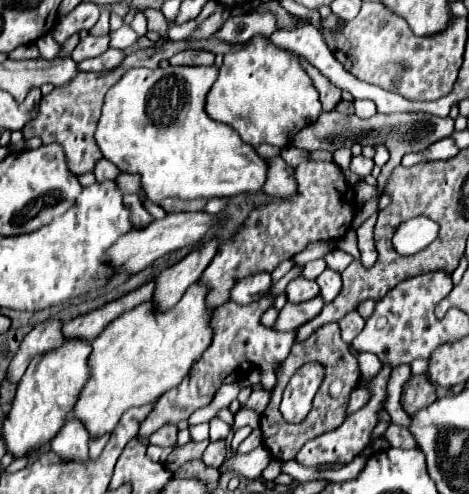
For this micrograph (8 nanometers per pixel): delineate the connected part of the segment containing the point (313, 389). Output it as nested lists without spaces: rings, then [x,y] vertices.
[[[317,363],[303,365],[287,383],[281,399],[281,415],[289,423],[299,423],[311,411],[311,401],[321,385],[323,369]]]

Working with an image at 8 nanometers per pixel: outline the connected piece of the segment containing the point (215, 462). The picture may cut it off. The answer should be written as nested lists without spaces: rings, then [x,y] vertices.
[[[215,441],[215,443],[209,443],[209,447],[205,449],[203,453],[203,463],[207,467],[213,467],[213,469],[219,469],[225,461],[225,441]]]

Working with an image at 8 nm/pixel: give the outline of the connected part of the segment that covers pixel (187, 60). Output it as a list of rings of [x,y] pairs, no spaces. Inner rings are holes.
[[[185,49],[169,59],[169,65],[213,65],[215,53],[203,49]]]

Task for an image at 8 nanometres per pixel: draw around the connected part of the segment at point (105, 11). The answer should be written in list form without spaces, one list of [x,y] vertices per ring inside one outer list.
[[[103,7],[101,9],[101,17],[99,17],[99,21],[95,23],[95,27],[89,31],[91,35],[107,35],[109,33],[109,7]]]

